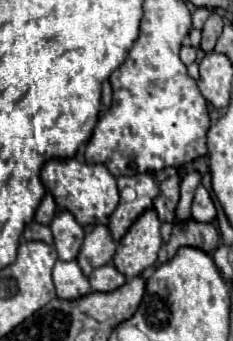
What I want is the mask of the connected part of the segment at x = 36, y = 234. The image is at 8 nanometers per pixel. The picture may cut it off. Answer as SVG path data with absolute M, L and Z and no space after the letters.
M30 222L30 224L26 226L24 238L26 238L26 240L42 240L42 242L48 242L48 244L54 242L50 226L44 226L44 224L38 224L38 222Z

